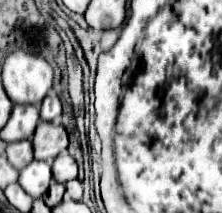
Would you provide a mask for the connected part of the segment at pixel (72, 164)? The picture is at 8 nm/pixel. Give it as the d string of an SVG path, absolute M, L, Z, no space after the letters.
M64 150L62 154L56 156L54 164L52 164L52 176L56 182L68 182L74 180L78 176L78 164L76 160L68 154L68 150Z

